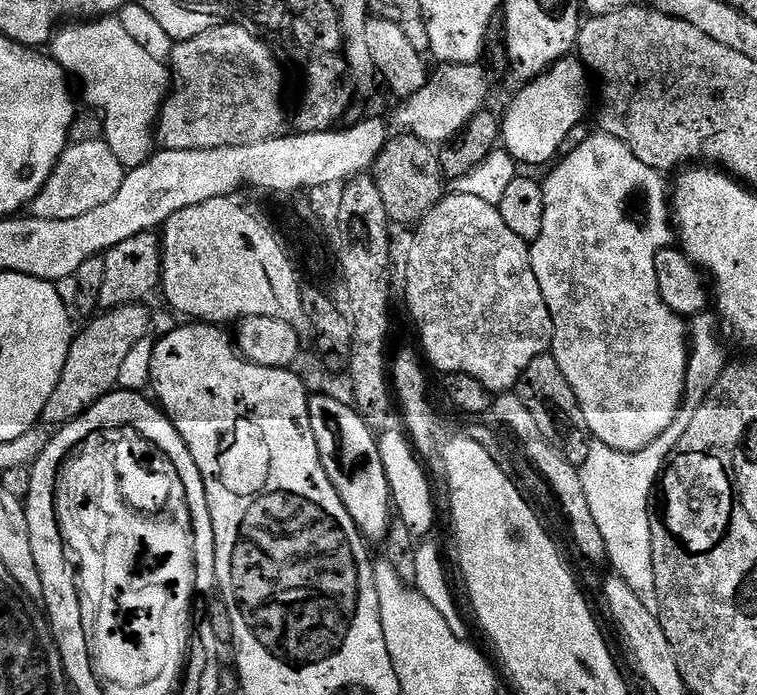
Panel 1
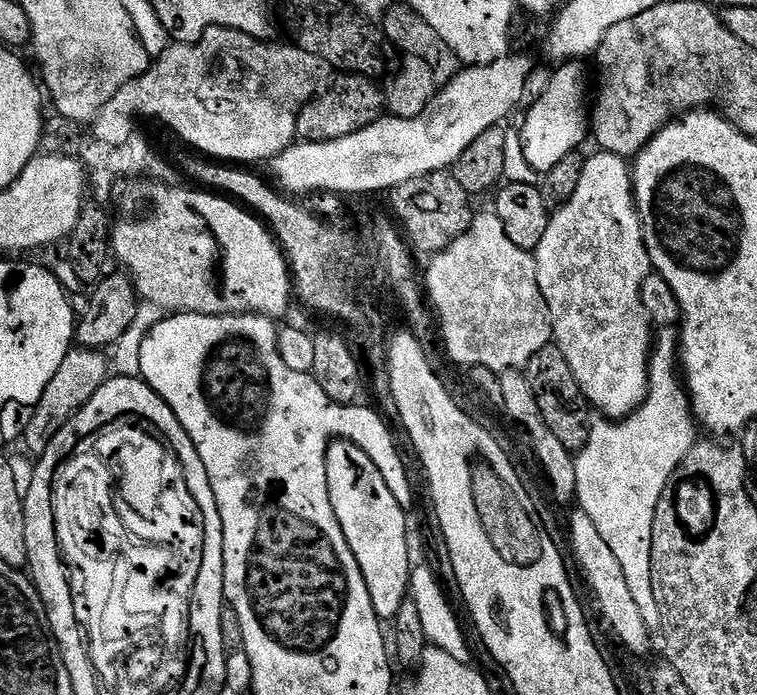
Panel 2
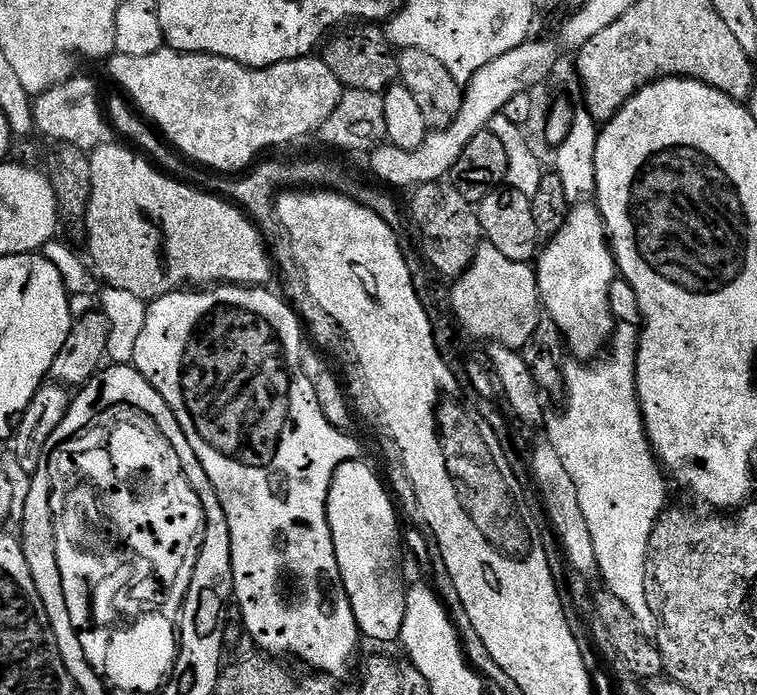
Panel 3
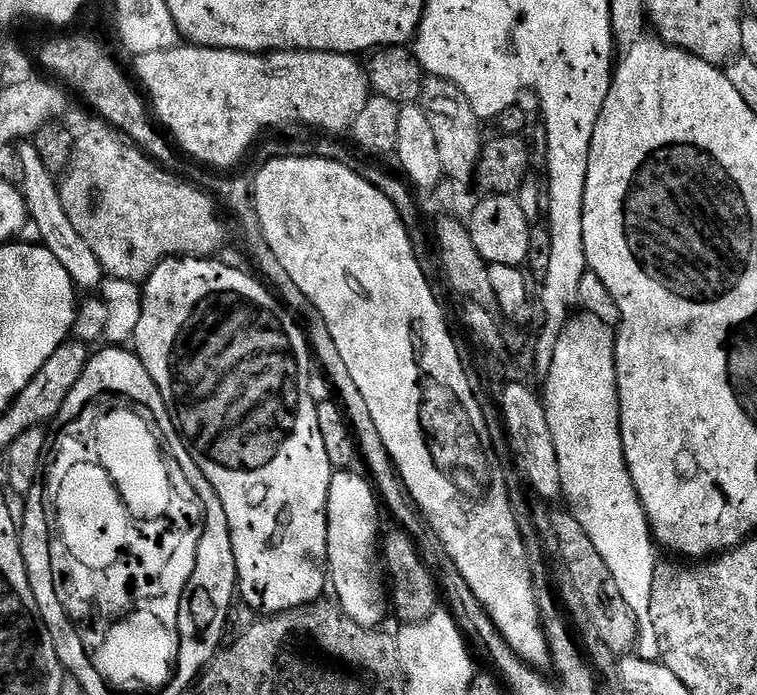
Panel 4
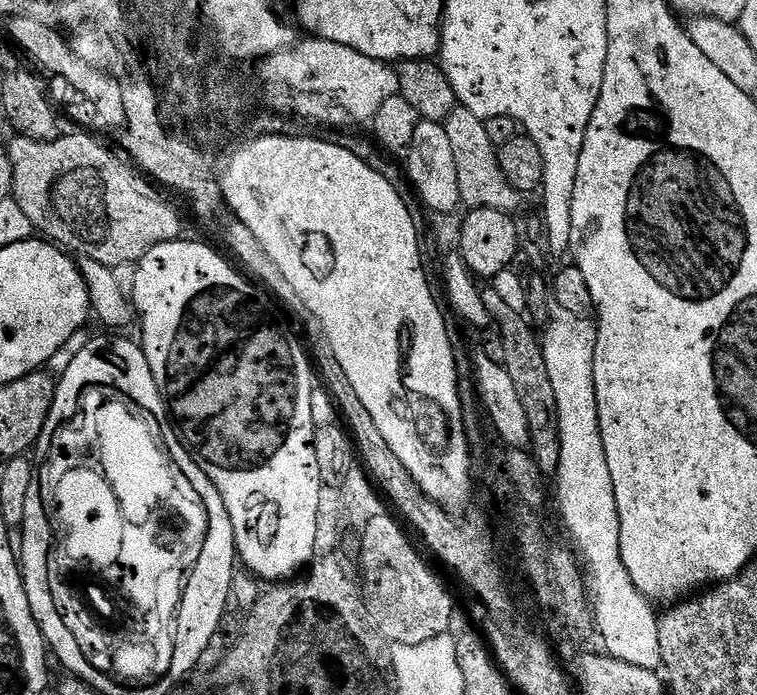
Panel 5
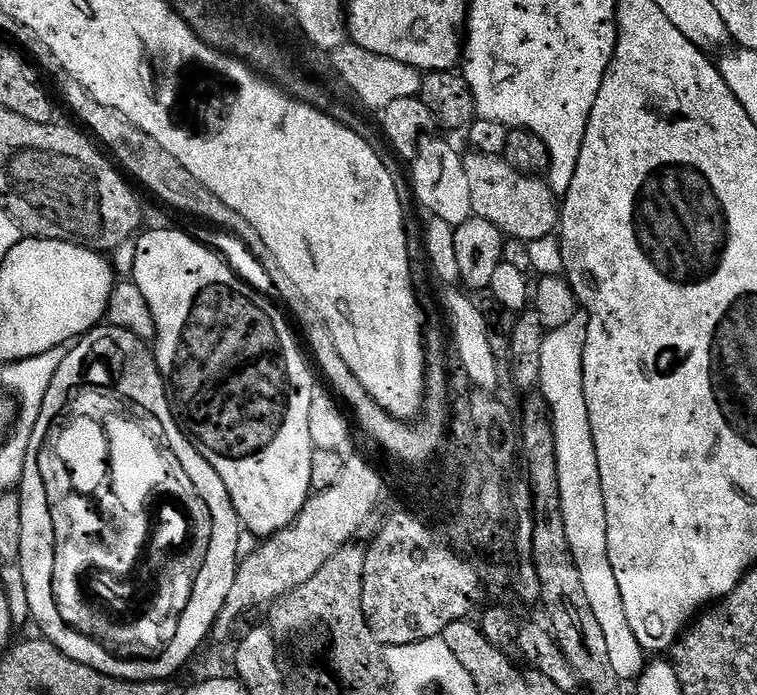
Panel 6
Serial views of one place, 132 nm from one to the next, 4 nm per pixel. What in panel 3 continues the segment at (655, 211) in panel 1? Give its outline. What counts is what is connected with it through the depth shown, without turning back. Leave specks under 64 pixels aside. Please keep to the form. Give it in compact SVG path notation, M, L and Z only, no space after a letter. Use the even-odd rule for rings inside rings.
M581 202L571 209L568 221L555 237L543 245L535 261L536 281L540 291L543 311L554 320L558 330L564 335L564 343L569 353L574 352L581 361L597 357L609 345L618 321L612 314L610 290L608 287L618 279L616 258L612 254L610 237L604 226L604 218L595 203Z

